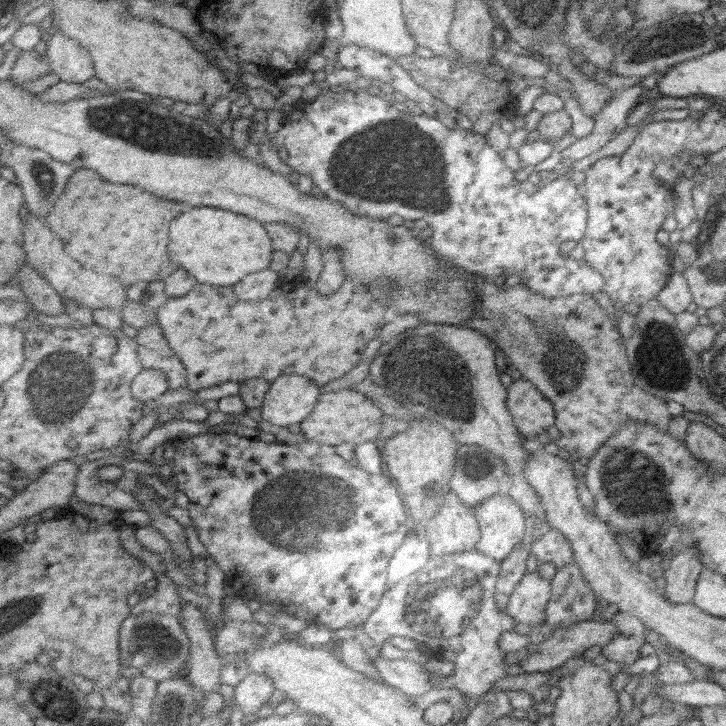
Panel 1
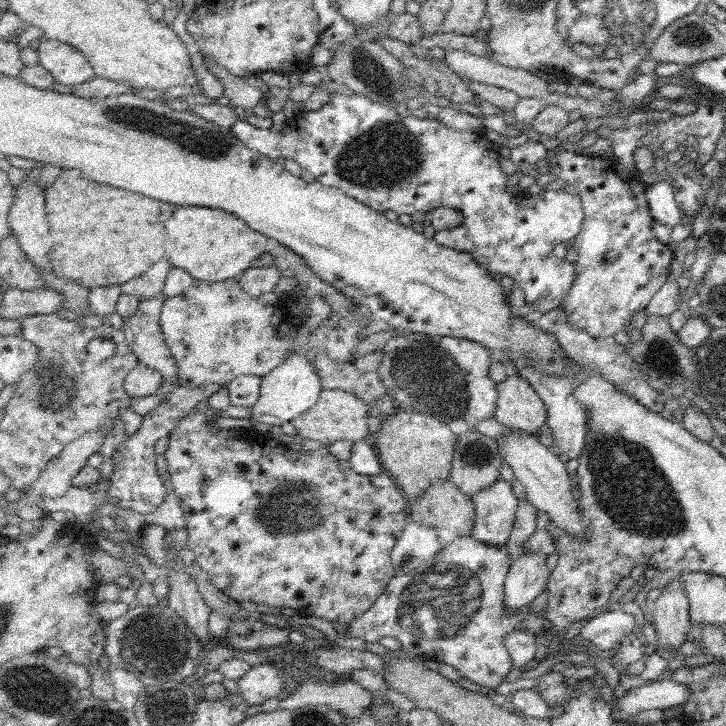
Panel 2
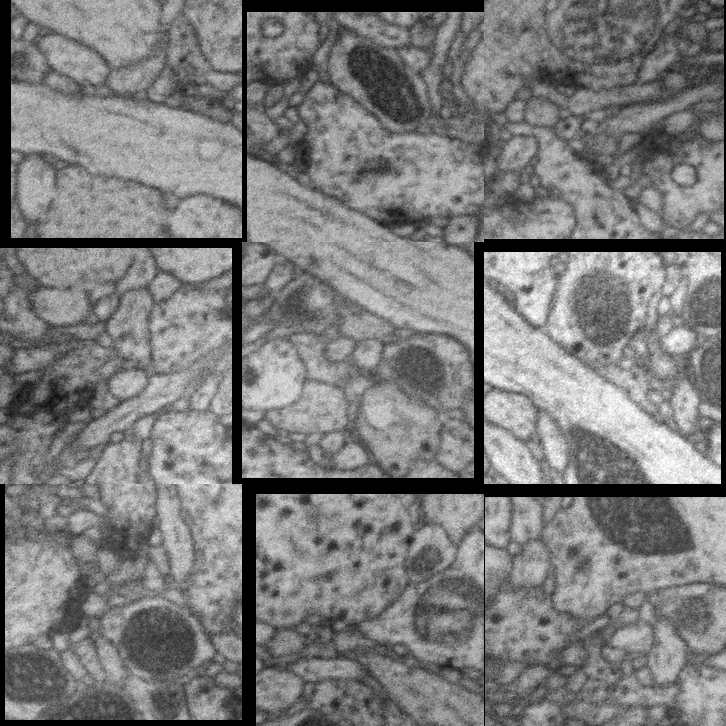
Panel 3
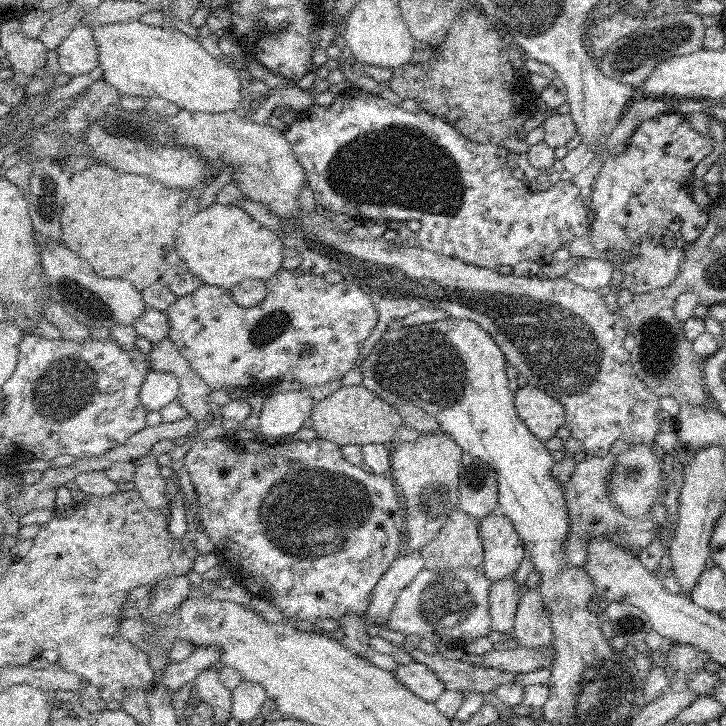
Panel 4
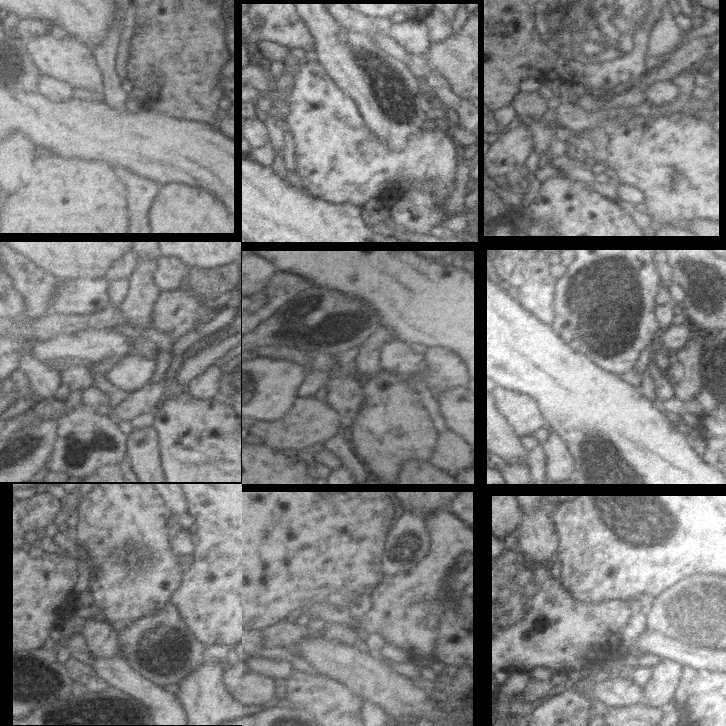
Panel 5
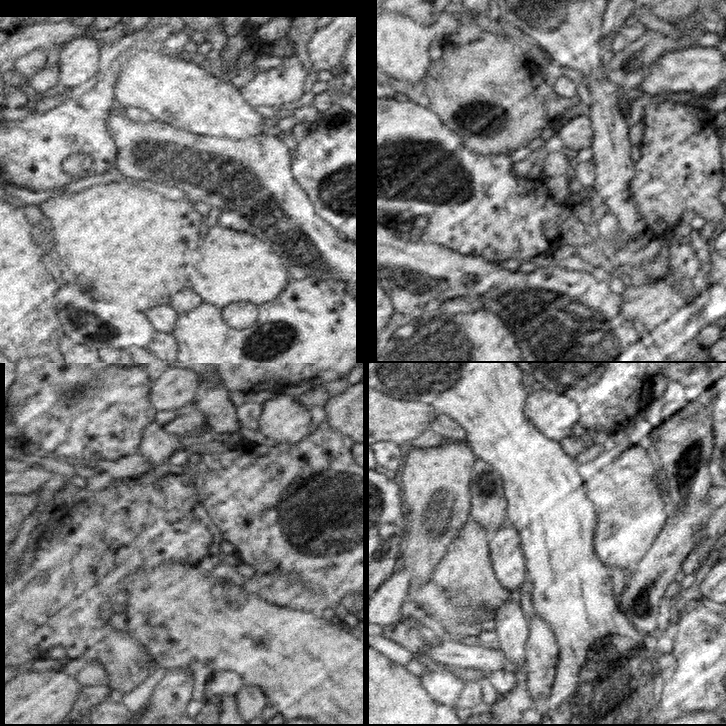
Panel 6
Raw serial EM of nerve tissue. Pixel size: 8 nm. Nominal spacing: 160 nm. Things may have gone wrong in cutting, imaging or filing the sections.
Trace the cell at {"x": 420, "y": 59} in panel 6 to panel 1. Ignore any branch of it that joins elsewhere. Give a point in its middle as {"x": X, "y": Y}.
{"x": 372, "y": 11}

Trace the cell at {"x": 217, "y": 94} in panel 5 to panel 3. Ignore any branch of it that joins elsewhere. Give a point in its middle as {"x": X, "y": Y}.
{"x": 234, "y": 27}

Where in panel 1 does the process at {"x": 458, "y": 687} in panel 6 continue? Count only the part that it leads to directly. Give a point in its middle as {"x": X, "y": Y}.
{"x": 411, "y": 678}

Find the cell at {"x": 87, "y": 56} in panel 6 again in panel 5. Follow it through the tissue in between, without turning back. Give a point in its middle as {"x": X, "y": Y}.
{"x": 58, "y": 53}

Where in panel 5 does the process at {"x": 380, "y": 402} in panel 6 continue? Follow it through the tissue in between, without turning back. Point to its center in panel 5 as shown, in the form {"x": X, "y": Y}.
{"x": 311, "y": 422}

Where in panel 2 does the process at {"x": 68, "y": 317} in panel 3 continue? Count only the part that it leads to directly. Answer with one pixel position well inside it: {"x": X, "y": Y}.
{"x": 16, "y": 304}

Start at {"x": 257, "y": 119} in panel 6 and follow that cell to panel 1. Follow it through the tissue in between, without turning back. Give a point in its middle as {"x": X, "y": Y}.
{"x": 130, "y": 53}

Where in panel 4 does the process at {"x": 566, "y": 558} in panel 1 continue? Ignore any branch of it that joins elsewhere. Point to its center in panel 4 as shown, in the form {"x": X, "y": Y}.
{"x": 593, "y": 512}

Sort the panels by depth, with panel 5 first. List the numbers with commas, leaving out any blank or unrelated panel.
5, 3, 2, 1, 4, 6

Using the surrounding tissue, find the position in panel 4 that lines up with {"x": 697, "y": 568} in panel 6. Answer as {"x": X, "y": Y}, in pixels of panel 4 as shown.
{"x": 691, "y": 570}

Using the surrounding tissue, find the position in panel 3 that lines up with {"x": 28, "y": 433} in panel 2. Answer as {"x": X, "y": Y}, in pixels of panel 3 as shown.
{"x": 17, "y": 439}

